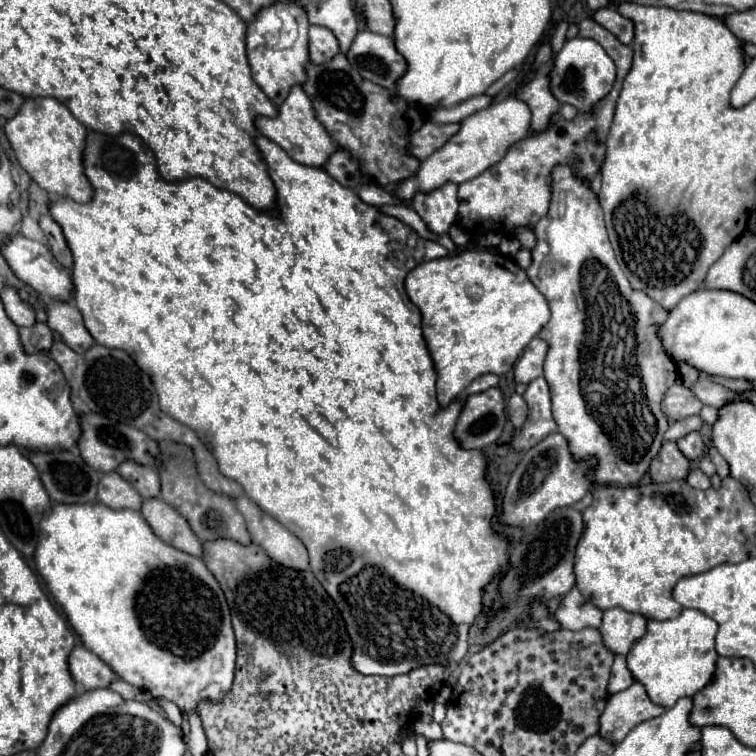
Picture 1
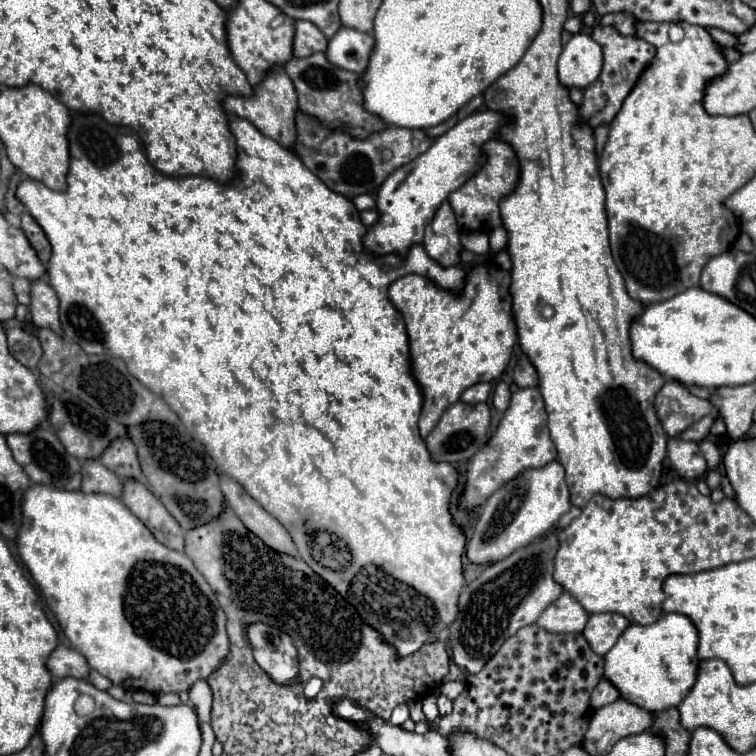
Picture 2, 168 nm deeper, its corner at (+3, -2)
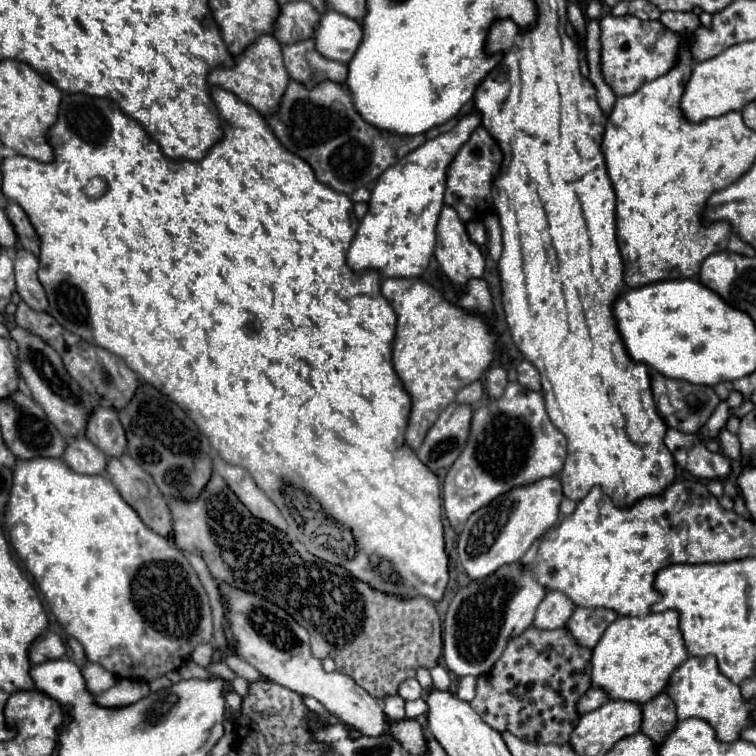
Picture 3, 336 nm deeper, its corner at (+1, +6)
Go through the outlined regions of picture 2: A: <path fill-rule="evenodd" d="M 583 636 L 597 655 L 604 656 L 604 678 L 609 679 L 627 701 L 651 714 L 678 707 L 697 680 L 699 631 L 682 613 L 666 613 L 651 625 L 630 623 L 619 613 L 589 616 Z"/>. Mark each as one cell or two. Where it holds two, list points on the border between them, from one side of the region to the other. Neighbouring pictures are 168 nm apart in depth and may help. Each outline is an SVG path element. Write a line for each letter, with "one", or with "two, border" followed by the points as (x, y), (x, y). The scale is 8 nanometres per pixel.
A: two, border (632, 624), (620, 635), (604, 656)

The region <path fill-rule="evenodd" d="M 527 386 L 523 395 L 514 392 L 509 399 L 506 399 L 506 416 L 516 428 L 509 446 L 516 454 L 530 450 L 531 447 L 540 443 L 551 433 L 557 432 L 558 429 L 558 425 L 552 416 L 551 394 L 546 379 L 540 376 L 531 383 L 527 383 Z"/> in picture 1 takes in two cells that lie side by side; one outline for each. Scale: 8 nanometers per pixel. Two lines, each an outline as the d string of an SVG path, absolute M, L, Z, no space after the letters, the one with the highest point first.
M540 376L527 386L522 397L528 404L528 416L524 425L515 430L509 443L516 454L530 450L558 429L552 416L551 394L546 379Z
M514 392L506 399L506 416L516 429L520 429L528 416L528 404L522 395Z

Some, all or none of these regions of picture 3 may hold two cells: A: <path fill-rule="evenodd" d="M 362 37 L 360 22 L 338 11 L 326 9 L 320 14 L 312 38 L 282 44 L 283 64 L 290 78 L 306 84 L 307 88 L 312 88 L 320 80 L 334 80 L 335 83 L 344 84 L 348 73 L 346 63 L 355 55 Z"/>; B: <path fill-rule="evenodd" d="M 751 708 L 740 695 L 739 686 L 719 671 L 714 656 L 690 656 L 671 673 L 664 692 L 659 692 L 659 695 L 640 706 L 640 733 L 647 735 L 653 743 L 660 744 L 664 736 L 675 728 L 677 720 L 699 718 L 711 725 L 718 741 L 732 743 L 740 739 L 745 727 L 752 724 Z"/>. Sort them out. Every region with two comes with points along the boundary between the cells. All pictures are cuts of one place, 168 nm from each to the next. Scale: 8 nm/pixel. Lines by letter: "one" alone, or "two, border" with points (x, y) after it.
A: two, border (312, 38), (314, 47), (320, 54), (345, 64)
B: two, border (664, 692), (674, 703), (677, 719)

